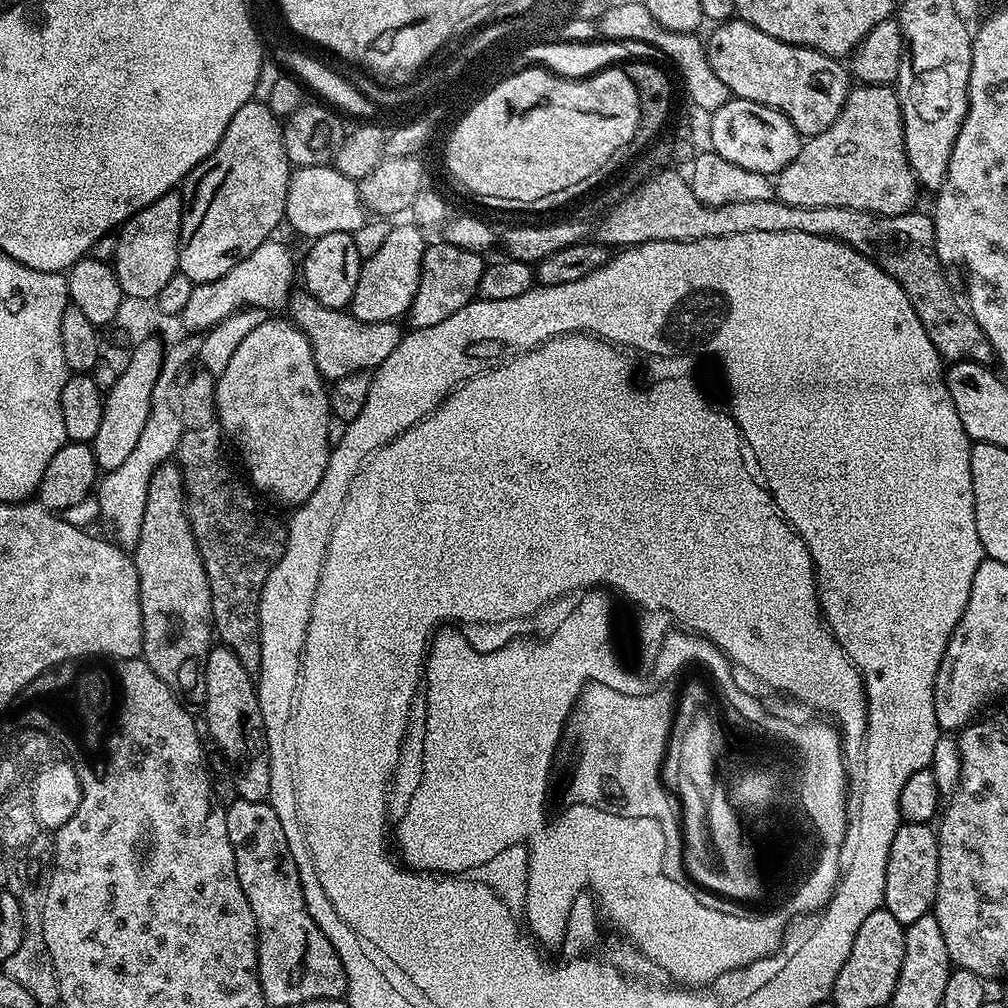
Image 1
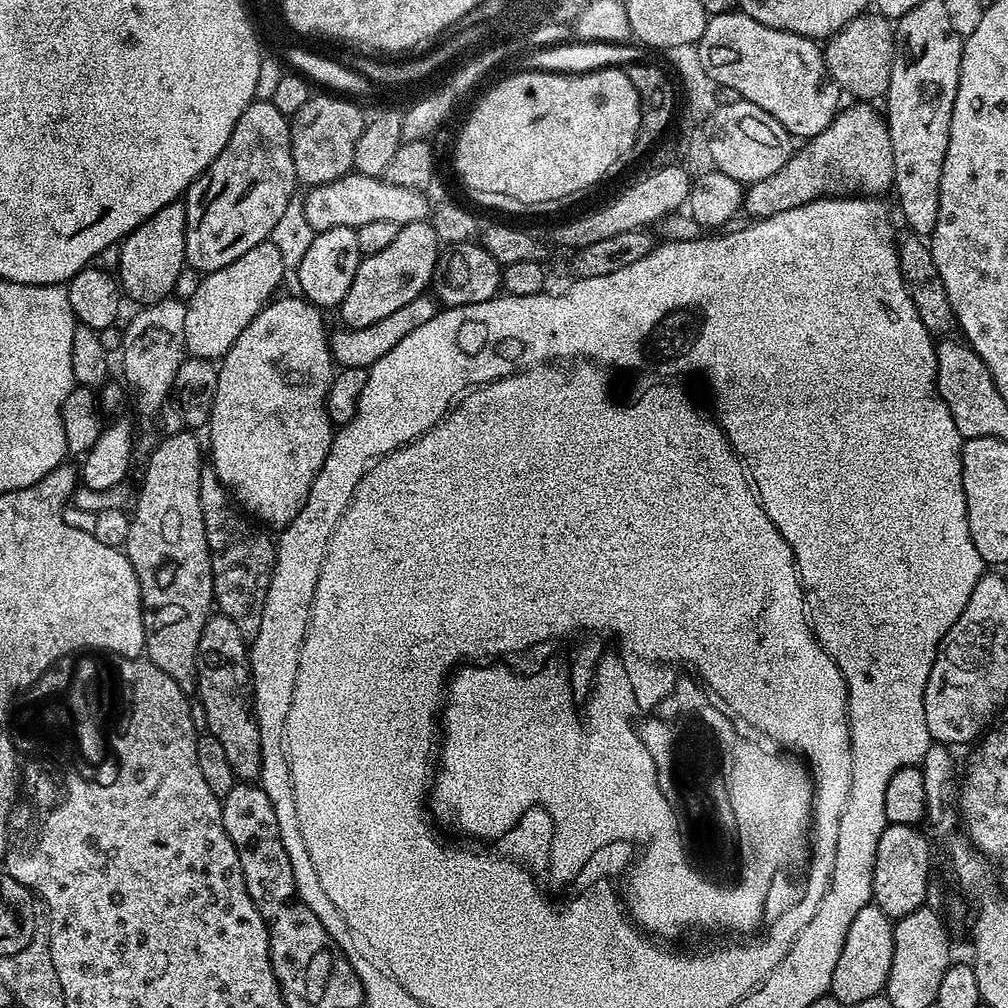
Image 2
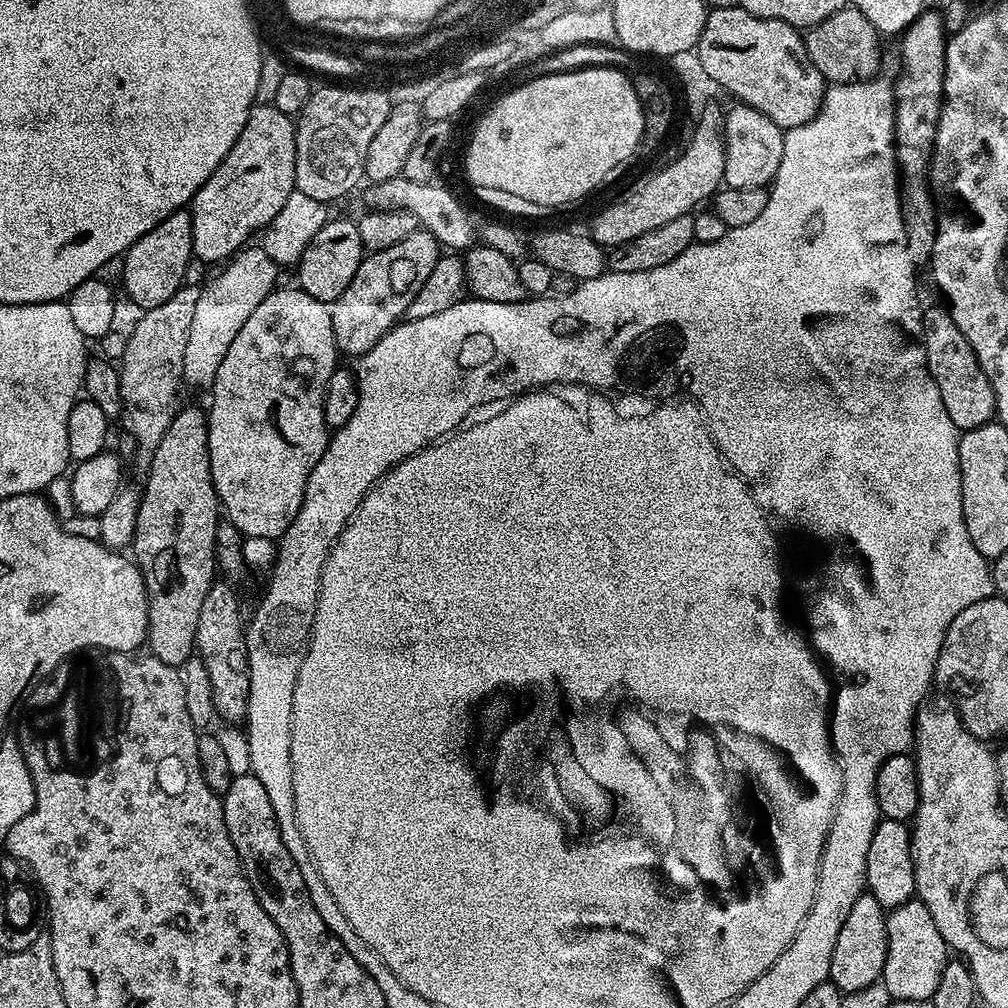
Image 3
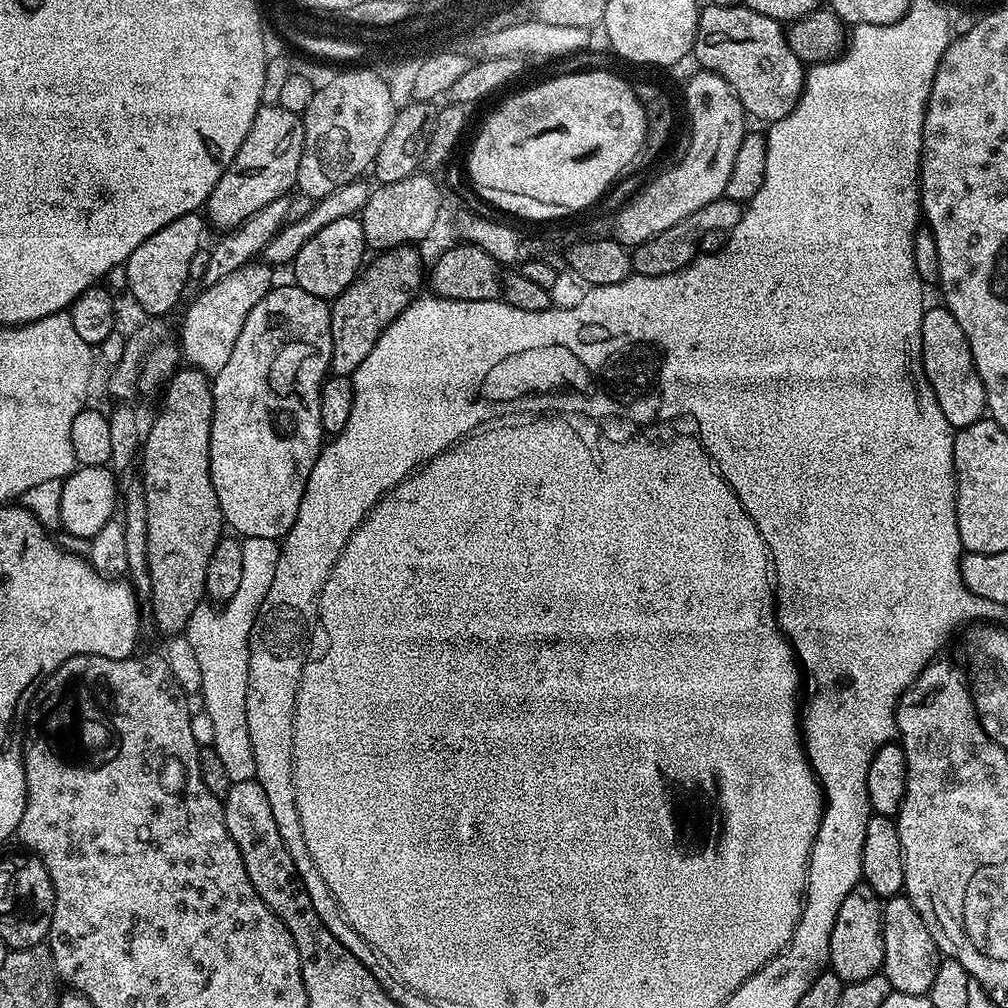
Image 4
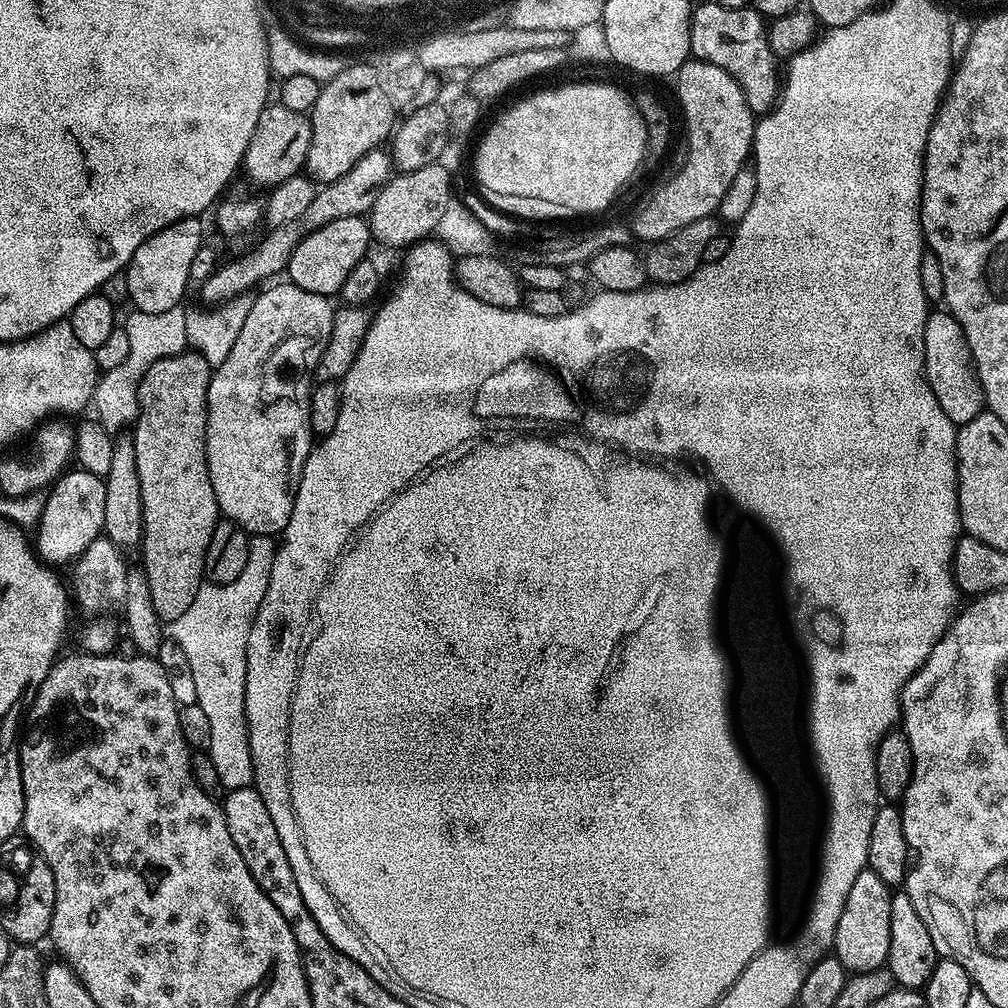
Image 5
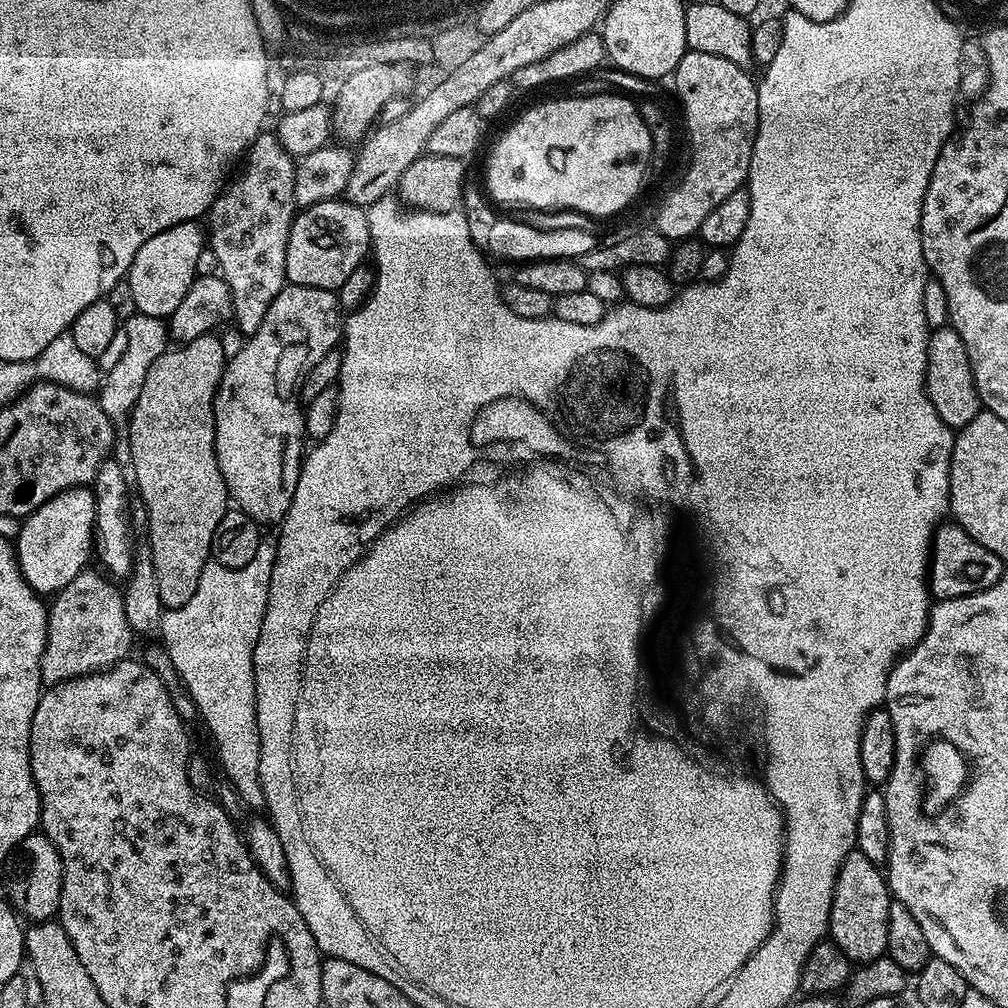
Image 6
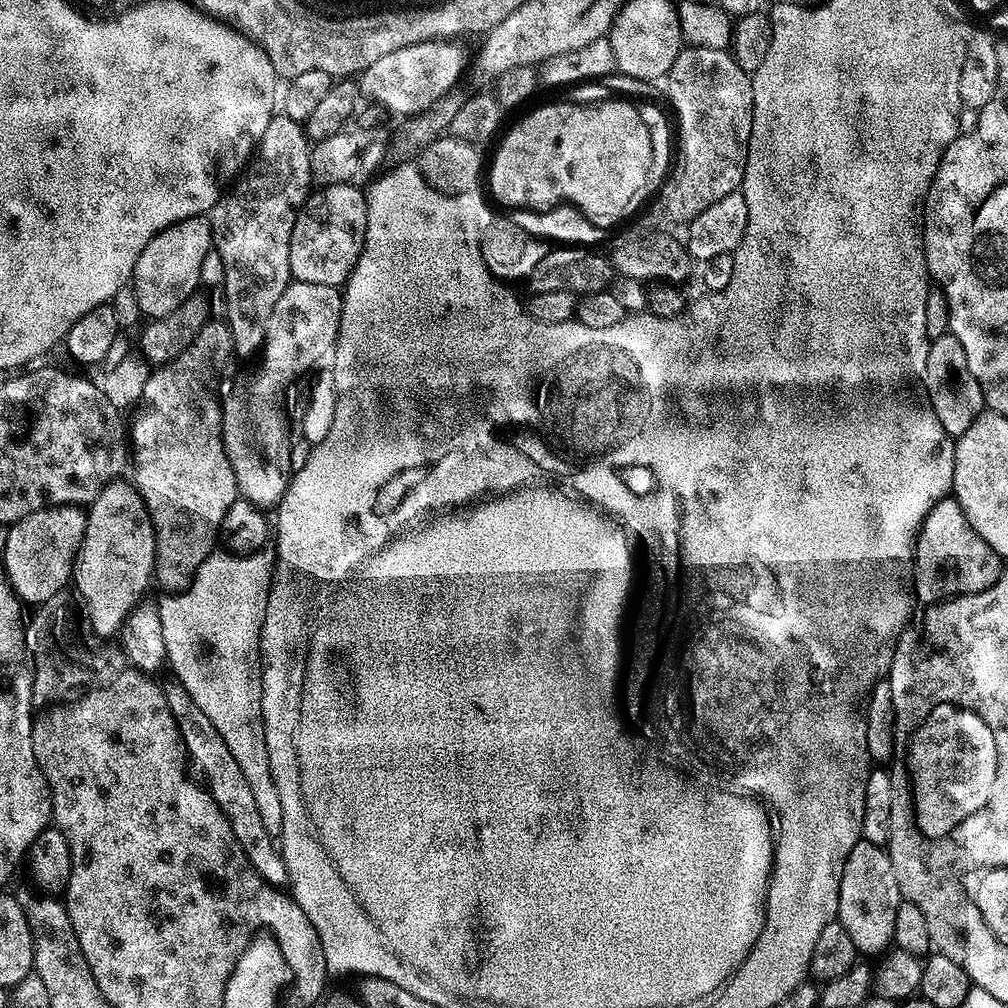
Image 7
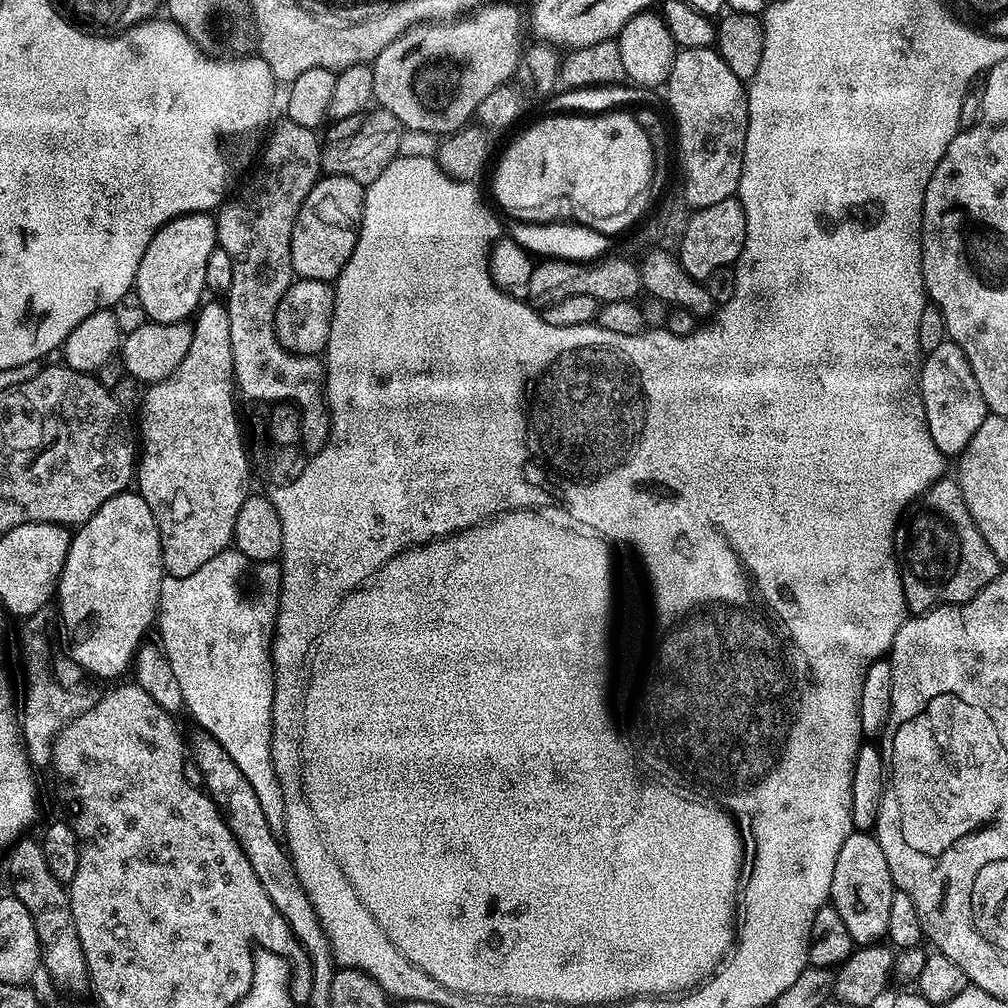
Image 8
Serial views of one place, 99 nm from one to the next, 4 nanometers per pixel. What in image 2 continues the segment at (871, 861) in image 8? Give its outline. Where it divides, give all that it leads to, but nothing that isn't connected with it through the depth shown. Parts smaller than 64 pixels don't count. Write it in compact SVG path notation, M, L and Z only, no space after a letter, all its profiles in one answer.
M874 903L862 906L846 930L846 942L842 942L842 954L838 954L838 966L834 966L834 978L830 994L842 1006L854 1006L866 1002L866 998L881 995L887 989L890 978L890 962L894 962L893 921Z

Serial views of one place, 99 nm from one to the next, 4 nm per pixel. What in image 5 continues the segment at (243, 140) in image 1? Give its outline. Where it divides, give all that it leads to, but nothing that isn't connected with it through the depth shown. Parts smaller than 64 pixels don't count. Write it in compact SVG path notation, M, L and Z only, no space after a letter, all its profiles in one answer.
M280 103L268 104L258 118L258 126L254 126L254 138L250 138L243 167L261 176L268 186L278 185L307 165L311 141L312 121L305 113L286 110Z

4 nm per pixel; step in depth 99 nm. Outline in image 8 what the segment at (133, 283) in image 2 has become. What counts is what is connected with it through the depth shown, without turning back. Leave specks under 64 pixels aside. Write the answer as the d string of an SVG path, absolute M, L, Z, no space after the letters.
M191 212L188 216L168 220L158 230L158 234L150 238L150 246L146 246L142 262L138 262L134 291L151 323L169 324L188 320L199 309L206 296L206 261L210 259L210 250L216 247L216 222L207 212Z

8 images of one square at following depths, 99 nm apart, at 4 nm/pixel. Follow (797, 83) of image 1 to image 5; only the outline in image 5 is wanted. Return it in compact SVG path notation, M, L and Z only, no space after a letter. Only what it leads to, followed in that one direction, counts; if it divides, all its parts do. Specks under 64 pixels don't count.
M718 2L696 4L692 9L690 26L691 55L726 70L742 86L746 102L754 114L772 111L778 99L778 58L770 50L768 29L755 8L749 6L738 10L726 10Z

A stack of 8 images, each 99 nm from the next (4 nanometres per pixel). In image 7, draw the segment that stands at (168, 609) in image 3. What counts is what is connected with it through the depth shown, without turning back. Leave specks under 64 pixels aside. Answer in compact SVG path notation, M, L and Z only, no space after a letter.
M209 318L202 326L202 330L198 330L198 335L194 337L194 342L190 342L190 346L186 346L186 350L182 350L182 354L178 354L178 358L174 358L169 364L161 365L152 370L149 377L146 378L146 386L142 392L141 401L136 416L136 421L130 424L130 448L134 453L134 468L136 464L136 477L134 483L136 489L140 492L140 496L146 502L148 513L152 519L154 526L154 534L156 535L156 570L154 573L158 584L164 587L164 590L183 590L188 587L188 583L192 581L192 575L198 570L198 566L202 566L202 562L206 562L208 555L217 547L220 540L220 527L226 518L226 514L230 510L230 506L238 499L238 489L236 486L236 474L234 466L228 457L228 451L224 449L224 410L221 404L221 393L216 393L216 387L220 384L220 375L224 372L224 367L228 364L228 359L233 359L232 335L228 329L227 323L223 319Z

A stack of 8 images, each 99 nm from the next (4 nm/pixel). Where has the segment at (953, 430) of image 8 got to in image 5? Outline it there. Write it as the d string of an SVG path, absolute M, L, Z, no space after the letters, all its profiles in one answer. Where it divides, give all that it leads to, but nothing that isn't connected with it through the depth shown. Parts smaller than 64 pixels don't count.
M940 310L929 311L924 331L924 376L930 390L934 390L934 398L938 398L938 406L942 406L946 418L959 426L985 411L984 391L972 361L970 346L962 334L962 326L958 326L951 312L936 311Z

